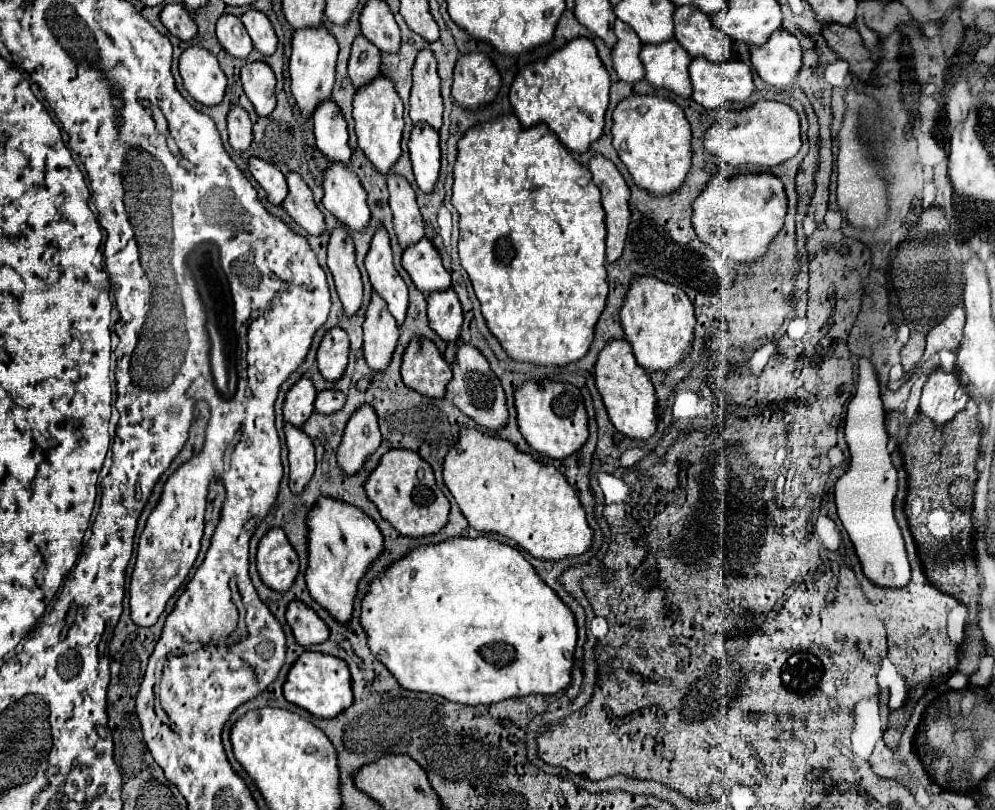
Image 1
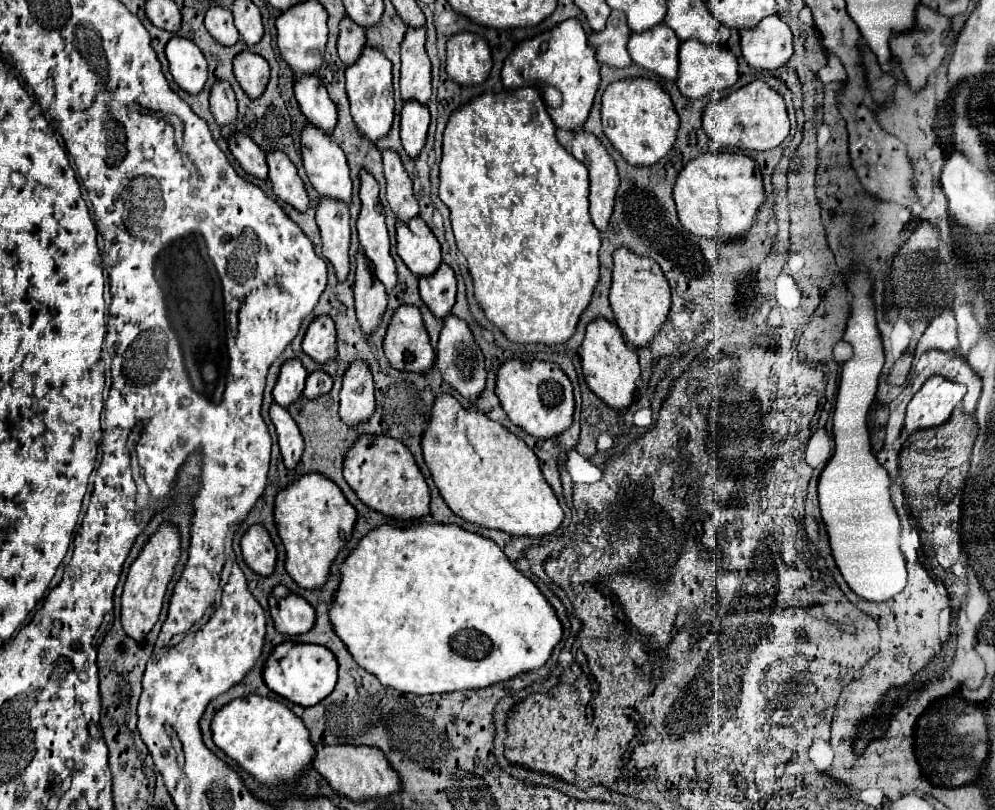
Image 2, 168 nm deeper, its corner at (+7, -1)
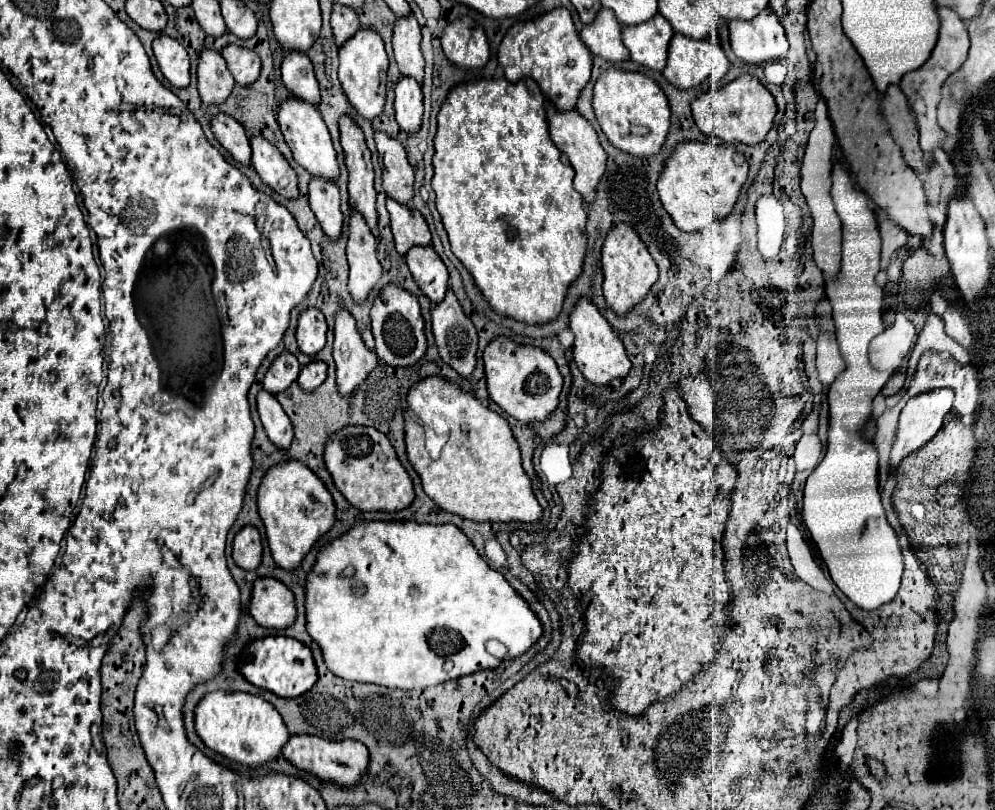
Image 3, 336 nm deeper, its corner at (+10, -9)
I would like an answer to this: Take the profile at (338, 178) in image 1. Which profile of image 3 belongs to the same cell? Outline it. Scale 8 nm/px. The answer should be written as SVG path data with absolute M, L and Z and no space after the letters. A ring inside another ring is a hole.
M289 96L279 104L277 110L277 124L281 128L281 134L287 142L287 146L293 152L293 158L299 166L309 170L313 176L323 176L327 180L337 180L339 176L339 166L337 166L337 154L333 150L333 142L329 136L329 130L325 128L325 122L321 120L321 114L317 106L303 102L297 96Z

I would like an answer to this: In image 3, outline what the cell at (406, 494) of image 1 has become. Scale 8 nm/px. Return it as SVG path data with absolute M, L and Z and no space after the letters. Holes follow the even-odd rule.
M345 426L341 432L333 432L325 442L325 466L333 478L335 488L359 510L385 510L397 512L407 508L413 498L413 482L401 462L389 438L369 426Z

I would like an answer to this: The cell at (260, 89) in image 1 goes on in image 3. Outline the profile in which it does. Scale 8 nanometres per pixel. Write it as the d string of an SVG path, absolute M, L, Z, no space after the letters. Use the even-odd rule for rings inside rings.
M227 44L221 50L221 54L239 86L249 86L257 80L261 70L261 60L253 50L237 46L237 44Z

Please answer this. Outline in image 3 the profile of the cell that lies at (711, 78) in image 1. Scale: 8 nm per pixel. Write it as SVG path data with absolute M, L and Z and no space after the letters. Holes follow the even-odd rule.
M673 36L663 76L673 86L687 90L709 80L711 74L713 82L719 82L727 68L729 60L715 36L709 40L685 40L685 36Z

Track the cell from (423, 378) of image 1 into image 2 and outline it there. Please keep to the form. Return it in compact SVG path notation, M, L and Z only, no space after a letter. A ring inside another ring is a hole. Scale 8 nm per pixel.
M400 306L388 326L384 354L392 368L400 372L428 372L434 366L436 352L430 346L420 310Z

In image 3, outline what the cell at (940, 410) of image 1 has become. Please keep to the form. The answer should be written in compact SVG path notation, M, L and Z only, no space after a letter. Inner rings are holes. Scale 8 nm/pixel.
M937 388L937 390L929 390L923 394L917 394L913 398L907 400L907 404L901 410L899 416L899 428L897 428L897 438L893 442L893 450L891 450L891 460L889 466L891 470L897 470L899 464L913 452L917 452L921 446L925 446L943 426L943 418L945 414L951 410L953 406L953 390L951 388Z

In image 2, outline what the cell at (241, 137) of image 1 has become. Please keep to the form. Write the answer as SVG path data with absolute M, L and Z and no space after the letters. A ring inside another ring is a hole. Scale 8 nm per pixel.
M222 80L222 82L216 82L212 86L210 110L212 110L218 126L226 126L226 124L234 124L236 122L238 106L236 106L236 98L234 98L234 92L232 92L228 82Z

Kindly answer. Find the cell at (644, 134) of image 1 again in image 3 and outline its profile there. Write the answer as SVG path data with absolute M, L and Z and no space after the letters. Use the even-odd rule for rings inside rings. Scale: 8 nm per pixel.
M619 68L605 70L593 86L593 110L609 142L633 156L655 156L669 132L669 104L659 84L641 74Z

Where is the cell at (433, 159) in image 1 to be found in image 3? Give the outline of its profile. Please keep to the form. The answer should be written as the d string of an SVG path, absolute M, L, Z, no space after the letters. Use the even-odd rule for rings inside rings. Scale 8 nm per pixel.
M401 76L395 84L395 116L403 132L413 134L421 128L423 92L421 84L411 76Z

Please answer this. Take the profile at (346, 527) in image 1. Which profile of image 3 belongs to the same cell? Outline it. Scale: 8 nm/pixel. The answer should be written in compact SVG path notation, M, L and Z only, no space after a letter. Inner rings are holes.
M297 460L279 462L267 470L257 488L257 506L265 524L271 556L285 570L297 568L317 538L335 522L335 504L329 490L305 464L297 464Z

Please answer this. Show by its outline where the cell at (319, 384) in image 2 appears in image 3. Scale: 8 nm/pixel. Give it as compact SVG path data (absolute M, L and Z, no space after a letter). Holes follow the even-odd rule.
M313 360L301 368L297 382L303 390L313 390L313 388L321 386L325 382L325 378L327 378L327 364L321 360Z

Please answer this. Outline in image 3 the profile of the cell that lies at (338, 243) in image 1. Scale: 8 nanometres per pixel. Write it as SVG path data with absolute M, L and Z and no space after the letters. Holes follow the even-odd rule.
M313 176L309 182L309 204L315 212L321 228L331 240L337 240L341 234L343 214L339 208L339 188L331 180L321 180Z

